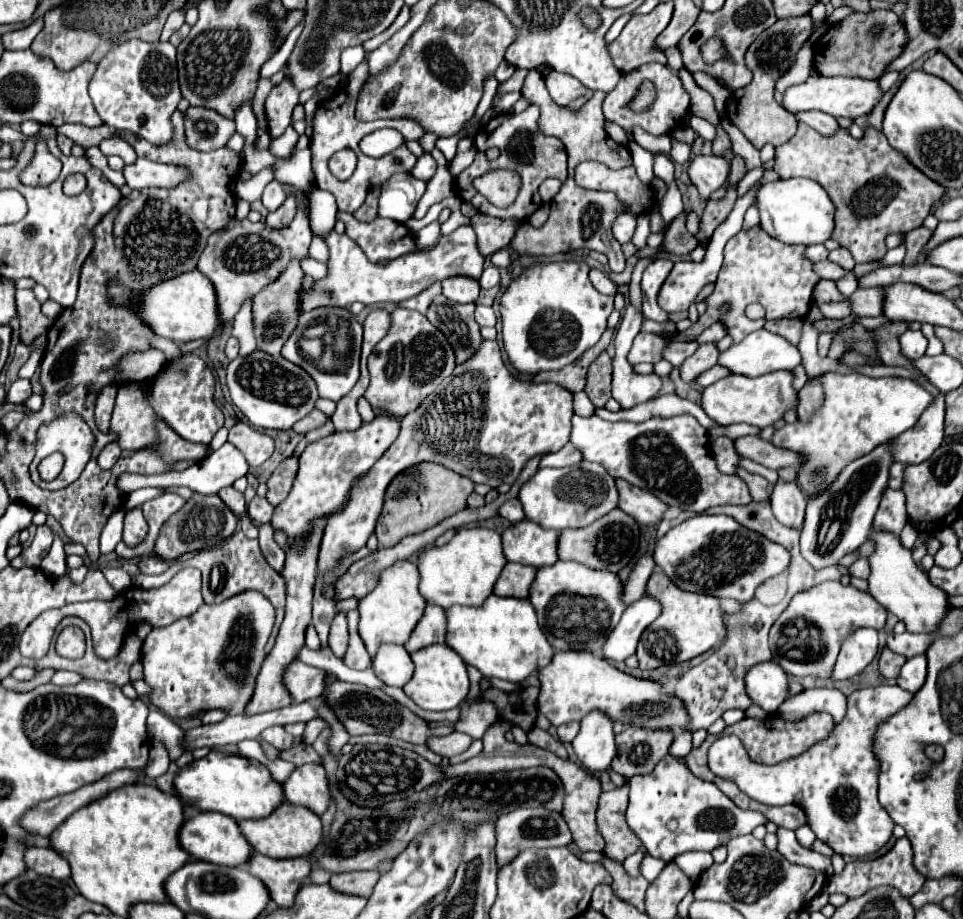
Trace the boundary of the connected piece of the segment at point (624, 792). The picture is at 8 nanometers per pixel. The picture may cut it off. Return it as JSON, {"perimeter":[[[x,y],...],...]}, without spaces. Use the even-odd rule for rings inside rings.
{"perimeter":[[[628,786],[614,788],[610,792],[602,792],[598,804],[598,830],[606,840],[604,854],[616,862],[624,862],[630,854],[640,848],[640,840],[626,824],[626,808],[628,808]]]}

